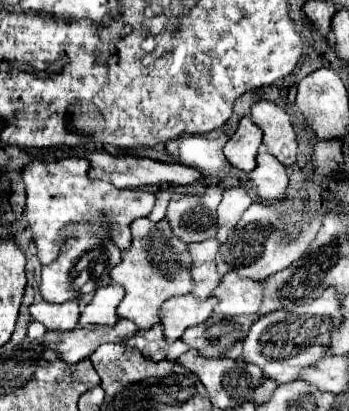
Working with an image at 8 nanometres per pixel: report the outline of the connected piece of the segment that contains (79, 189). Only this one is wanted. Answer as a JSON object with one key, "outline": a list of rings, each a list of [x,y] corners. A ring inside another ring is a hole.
{"outline":[[[78,157],[42,161],[34,159],[22,169],[22,181],[26,187],[26,213],[32,229],[34,243],[38,247],[38,259],[42,265],[48,265],[58,255],[62,239],[66,235],[66,225],[74,221],[84,221],[94,213],[110,213],[114,217],[114,241],[118,241],[120,249],[130,247],[130,223],[138,217],[146,217],[154,203],[156,195],[150,191],[122,191],[106,181],[90,181],[88,179],[88,161]]]}

